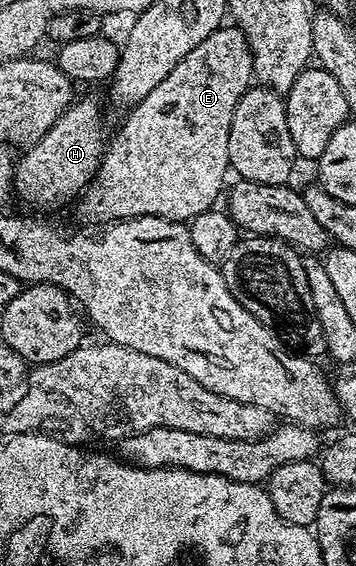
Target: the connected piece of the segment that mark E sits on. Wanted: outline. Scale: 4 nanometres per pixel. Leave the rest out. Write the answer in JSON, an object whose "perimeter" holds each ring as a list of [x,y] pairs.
{"perimeter":[[[222,26],[203,42],[198,42],[138,106],[127,113],[124,125],[105,147],[100,168],[91,184],[79,197],[80,212],[92,226],[107,226],[131,216],[161,216],[167,220],[191,222],[198,214],[210,210],[225,191],[224,179],[230,176],[230,122],[234,106],[253,87],[252,51],[244,33],[235,26]]]}

